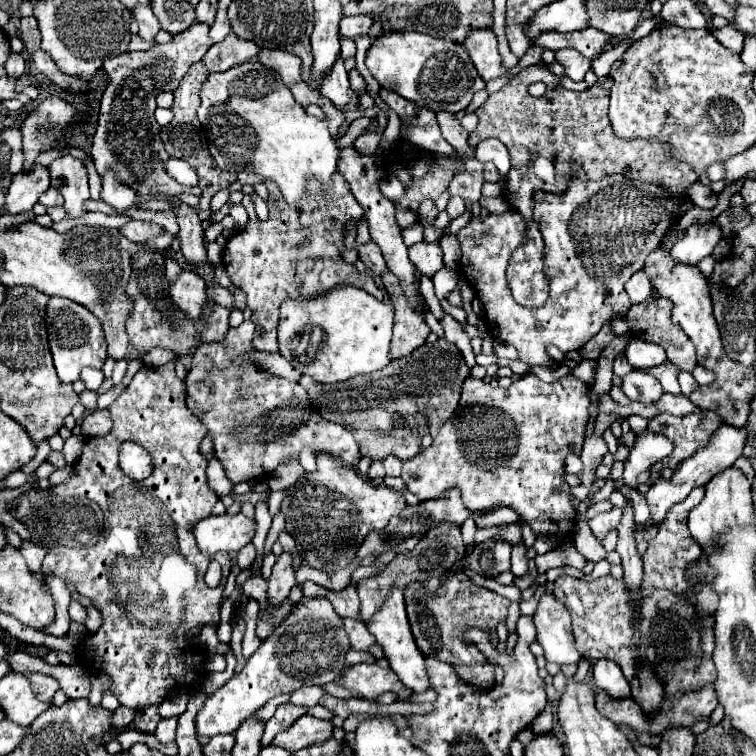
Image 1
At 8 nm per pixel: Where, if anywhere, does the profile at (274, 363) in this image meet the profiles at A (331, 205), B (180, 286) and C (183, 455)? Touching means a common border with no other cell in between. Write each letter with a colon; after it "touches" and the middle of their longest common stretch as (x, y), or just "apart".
A: touches (265, 351)
B: apart
C: apart

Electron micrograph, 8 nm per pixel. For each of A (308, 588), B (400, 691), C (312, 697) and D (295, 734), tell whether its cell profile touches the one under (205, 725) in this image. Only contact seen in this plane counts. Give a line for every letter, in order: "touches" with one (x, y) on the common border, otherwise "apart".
A: touches (315, 596)
B: touches (339, 673)
C: touches (302, 687)
D: apart

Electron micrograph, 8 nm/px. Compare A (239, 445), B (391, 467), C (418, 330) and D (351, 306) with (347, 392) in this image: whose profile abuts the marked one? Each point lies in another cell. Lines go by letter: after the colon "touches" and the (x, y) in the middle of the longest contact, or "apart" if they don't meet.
A: touches (330, 420)
B: touches (393, 455)
C: touches (410, 354)
D: touches (344, 380)

